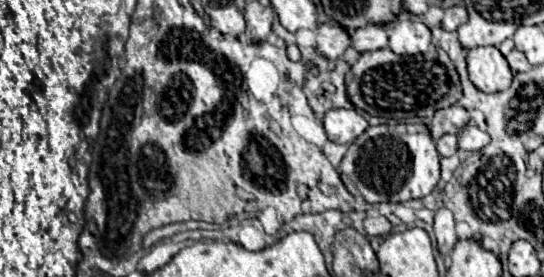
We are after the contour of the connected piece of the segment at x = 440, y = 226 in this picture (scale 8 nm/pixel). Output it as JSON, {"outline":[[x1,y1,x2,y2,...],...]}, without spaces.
{"outline":[[440,208,434,216,434,234,436,234,436,242,438,242,438,250,440,254,446,258,452,248,456,246,458,238,456,238,456,230,454,230,454,216,450,210]]}

